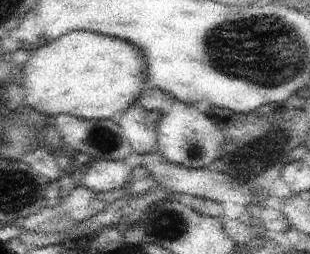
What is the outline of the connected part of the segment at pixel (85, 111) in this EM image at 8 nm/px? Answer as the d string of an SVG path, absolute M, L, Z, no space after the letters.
M78 30L67 33L30 55L20 70L22 78L18 78L17 81L26 91L24 104L49 118L65 113L86 121L111 119L116 113L131 108L138 100L142 90L145 90L148 85L148 64L145 62L144 54L138 46L120 38Z

